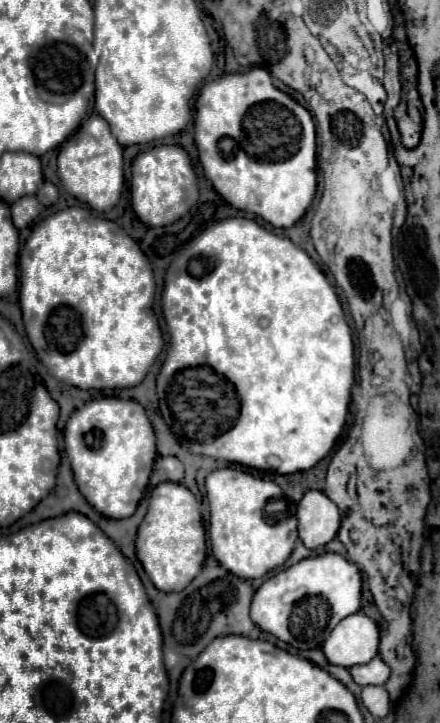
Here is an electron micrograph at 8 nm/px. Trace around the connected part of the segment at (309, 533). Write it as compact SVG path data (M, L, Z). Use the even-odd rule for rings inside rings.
M308 490L298 502L298 532L306 548L326 546L340 528L338 506L320 490Z

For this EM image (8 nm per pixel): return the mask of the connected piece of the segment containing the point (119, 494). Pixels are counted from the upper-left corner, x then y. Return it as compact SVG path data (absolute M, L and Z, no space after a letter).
M90 400L68 418L64 442L82 496L106 518L132 516L144 496L156 460L154 430L144 408L136 400Z

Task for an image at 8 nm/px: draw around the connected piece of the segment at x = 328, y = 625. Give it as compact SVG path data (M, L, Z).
M326 552L304 558L294 566L268 578L254 594L250 616L264 632L270 632L282 642L298 650L320 648L334 626L360 610L362 574L358 566L342 554Z

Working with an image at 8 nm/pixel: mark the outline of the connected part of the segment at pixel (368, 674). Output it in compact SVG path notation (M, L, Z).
M376 656L376 660L370 660L368 664L350 668L350 674L352 674L354 682L360 686L370 686L370 684L384 686L386 680L390 678L390 668L380 656Z

